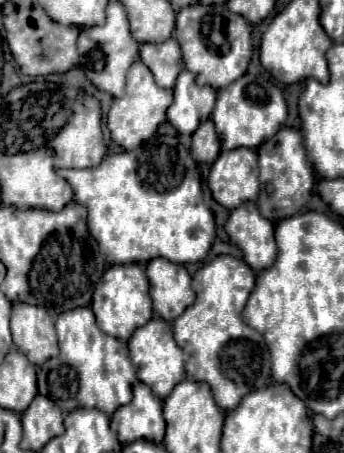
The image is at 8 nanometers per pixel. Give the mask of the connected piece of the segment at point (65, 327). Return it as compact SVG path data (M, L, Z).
M76 307L76 311L64 311L64 315L58 315L56 335L60 355L48 363L50 371L46 375L46 385L48 397L52 397L62 411L68 413L78 407L94 407L112 415L118 407L132 401L136 367L128 359L128 347L124 341L98 329L90 307Z

